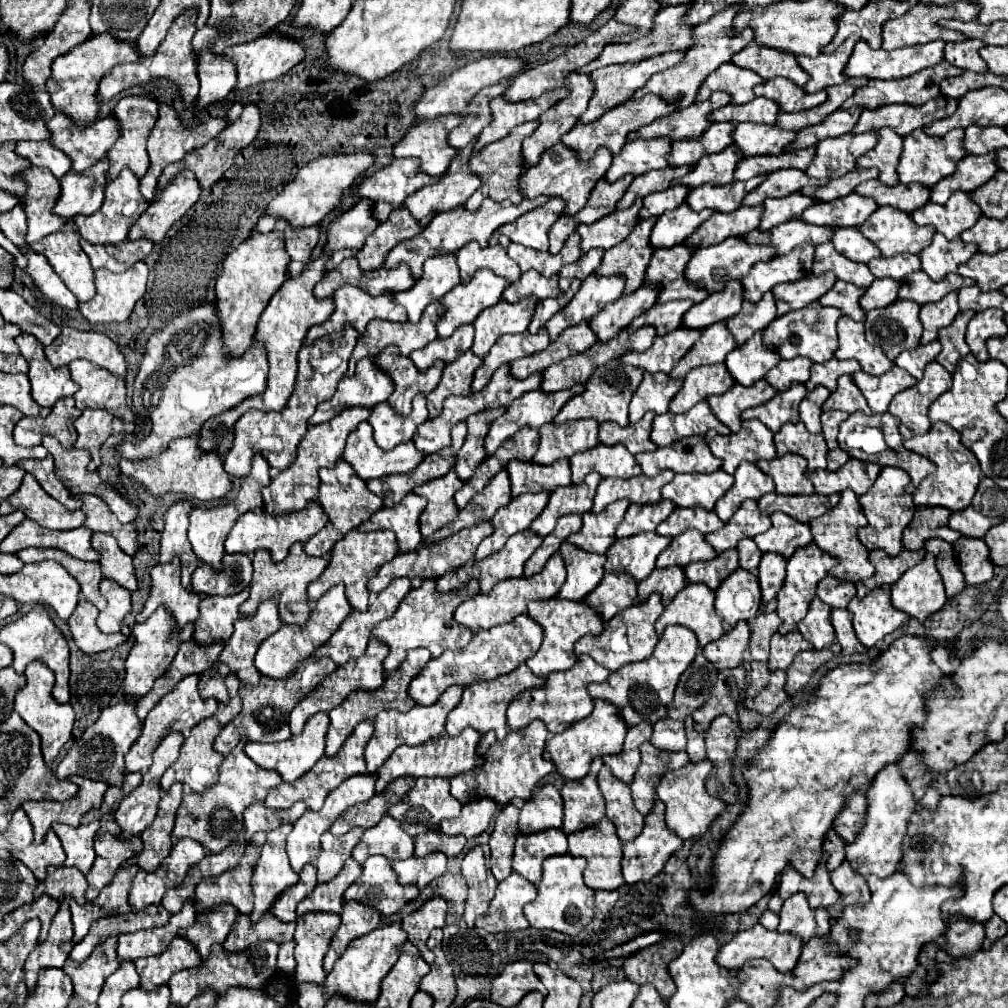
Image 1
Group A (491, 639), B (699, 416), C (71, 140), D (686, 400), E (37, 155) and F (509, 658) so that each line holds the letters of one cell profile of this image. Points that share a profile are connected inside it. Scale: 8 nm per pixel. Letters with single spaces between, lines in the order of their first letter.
A F
B
C
D
E

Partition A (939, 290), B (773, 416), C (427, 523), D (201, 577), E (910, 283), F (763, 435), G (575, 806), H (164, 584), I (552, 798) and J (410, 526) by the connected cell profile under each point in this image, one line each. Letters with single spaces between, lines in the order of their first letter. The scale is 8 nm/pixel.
A E
B
C
D
F
G
H
I
J

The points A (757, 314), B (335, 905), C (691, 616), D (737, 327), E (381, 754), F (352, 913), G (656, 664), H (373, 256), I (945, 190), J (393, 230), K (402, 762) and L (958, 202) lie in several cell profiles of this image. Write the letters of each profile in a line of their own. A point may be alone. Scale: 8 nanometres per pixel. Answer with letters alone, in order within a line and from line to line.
A D
B
C
E
F
G
H J
I
K
L

